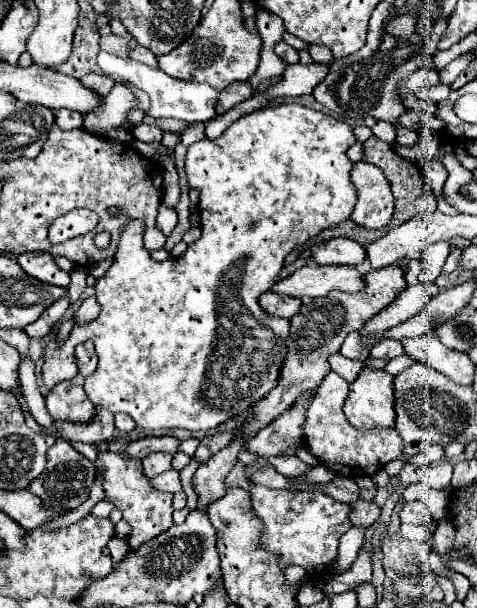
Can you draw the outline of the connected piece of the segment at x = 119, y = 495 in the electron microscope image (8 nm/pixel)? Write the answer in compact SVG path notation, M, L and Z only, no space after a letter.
M101 452L93 464L95 464L95 470L103 474L105 500L115 504L115 508L121 510L123 520L131 526L131 534L129 534L131 550L139 550L141 544L151 542L155 536L163 534L173 526L173 520L171 520L173 494L161 492L151 486L149 478L143 474L141 460L125 460L123 453Z

